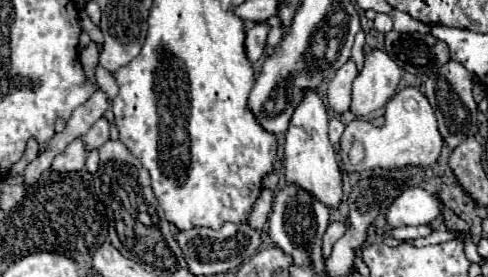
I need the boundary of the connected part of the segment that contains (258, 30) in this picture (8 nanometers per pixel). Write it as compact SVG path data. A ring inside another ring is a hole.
M260 21L246 31L246 55L252 63L262 57L268 33L270 33L270 25L266 21Z

